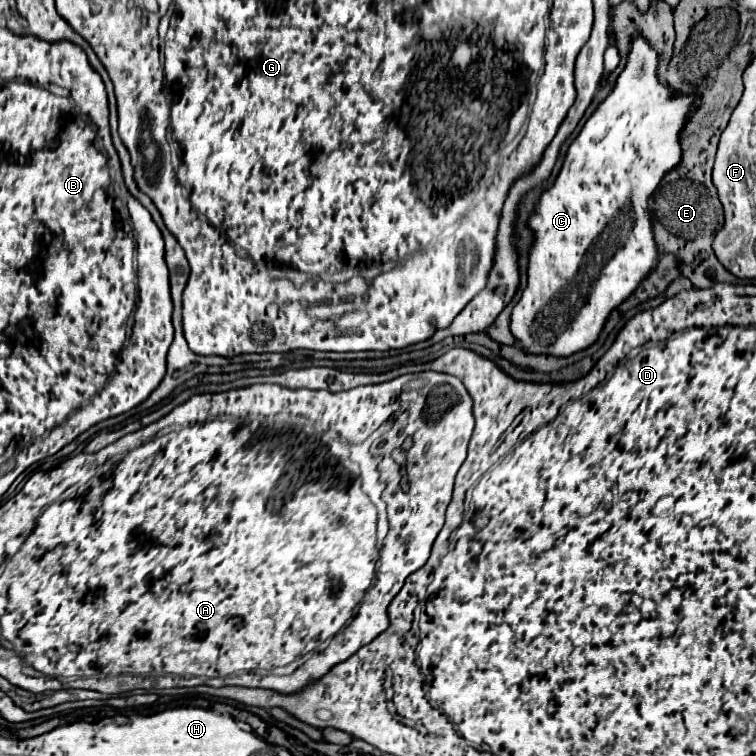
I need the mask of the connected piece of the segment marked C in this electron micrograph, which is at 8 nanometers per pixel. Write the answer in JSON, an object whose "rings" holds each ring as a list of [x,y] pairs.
{"rings":[[[634,37],[632,41],[632,49],[628,55],[628,63],[622,71],[622,75],[618,77],[614,89],[610,91],[610,95],[596,107],[596,111],[590,115],[590,119],[586,121],[586,125],[582,127],[580,135],[576,137],[576,141],[570,145],[562,171],[558,173],[554,185],[542,193],[540,197],[540,205],[536,207],[536,215],[530,217],[530,229],[534,231],[536,239],[540,237],[540,241],[534,239],[534,247],[530,253],[530,263],[528,263],[528,285],[522,293],[522,299],[516,303],[514,311],[512,311],[512,335],[522,343],[522,349],[528,353],[552,353],[552,355],[570,355],[576,353],[580,349],[586,349],[588,345],[592,345],[598,339],[598,333],[604,325],[604,321],[608,319],[610,311],[614,307],[618,307],[628,295],[634,293],[636,285],[656,267],[658,263],[658,251],[656,251],[656,243],[652,237],[652,227],[650,227],[650,213],[648,213],[648,193],[654,193],[654,189],[658,187],[662,175],[670,169],[674,169],[680,161],[680,143],[678,143],[678,133],[684,127],[684,121],[690,113],[692,105],[700,105],[700,97],[694,95],[676,95],[670,87],[662,87],[656,81],[656,53],[652,53],[650,45],[642,39],[642,37]]]}

